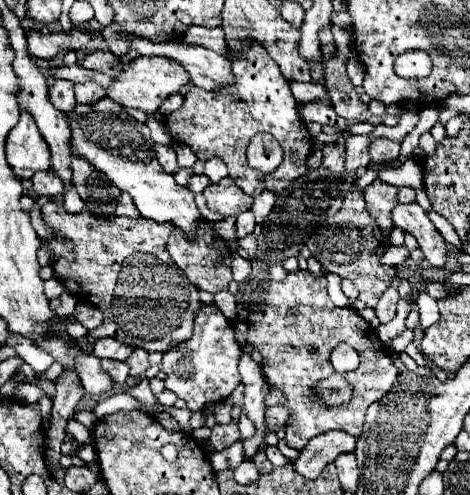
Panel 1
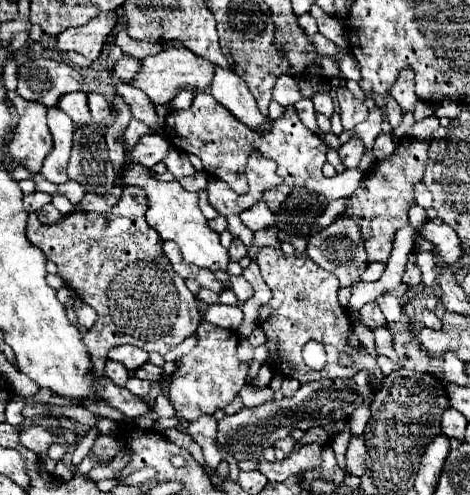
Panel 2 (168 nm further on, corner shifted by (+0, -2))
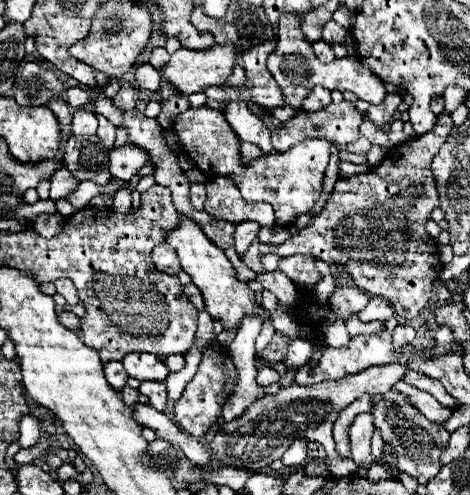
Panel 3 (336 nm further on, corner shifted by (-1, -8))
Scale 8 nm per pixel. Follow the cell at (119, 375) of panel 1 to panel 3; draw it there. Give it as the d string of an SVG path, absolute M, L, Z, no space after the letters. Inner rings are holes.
M110 362L110 364L106 364L104 372L106 372L106 380L110 382L110 386L114 390L122 390L122 386L128 380L128 374L124 372L124 366L120 362Z

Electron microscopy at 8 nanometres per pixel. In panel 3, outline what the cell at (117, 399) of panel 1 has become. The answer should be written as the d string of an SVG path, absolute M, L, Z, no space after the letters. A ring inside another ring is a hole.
M32 414L24 416L22 422L20 422L20 438L18 438L18 444L20 448L30 448L34 446L38 440L40 440L40 420L34 418Z

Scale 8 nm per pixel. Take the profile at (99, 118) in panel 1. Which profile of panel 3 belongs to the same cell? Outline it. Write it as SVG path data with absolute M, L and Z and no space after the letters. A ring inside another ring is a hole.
M180 216L180 226L176 230L168 232L166 242L176 250L182 270L192 278L192 282L202 292L206 312L214 320L220 320L224 330L234 330L234 328L238 330L238 326L242 324L242 318L254 316L254 308L256 308L254 292L246 284L240 284L236 280L234 268L232 268L230 260L226 258L226 254L216 244L212 244L204 236L204 232L200 232L200 226L196 222Z

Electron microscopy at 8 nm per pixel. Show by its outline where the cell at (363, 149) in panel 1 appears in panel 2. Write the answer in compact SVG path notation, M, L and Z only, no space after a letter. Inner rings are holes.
M373 108L373 110L369 110L369 118L365 122L361 122L361 124L355 126L355 136L361 138L361 142L365 146L365 154L373 150L375 138L381 132L381 122L383 122L381 110L379 108Z

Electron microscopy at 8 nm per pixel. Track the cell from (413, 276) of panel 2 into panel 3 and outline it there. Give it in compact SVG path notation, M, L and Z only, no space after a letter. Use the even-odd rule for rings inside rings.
M442 112L428 134L394 146L374 170L338 180L324 210L312 216L310 224L296 236L281 245L271 245L270 252L278 256L308 252L308 256L326 264L344 264L360 290L390 300L398 316L412 320L428 304L432 288L440 280L438 242L434 248L434 240L426 230L432 210L438 208L430 164L452 126L450 114Z

